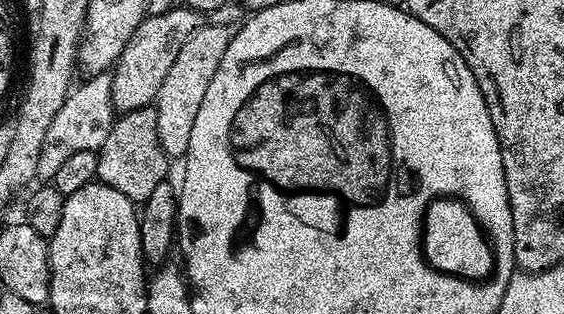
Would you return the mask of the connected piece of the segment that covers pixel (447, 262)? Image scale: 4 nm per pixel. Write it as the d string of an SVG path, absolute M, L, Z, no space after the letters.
M448 196L436 199L424 215L424 234L421 236L425 259L436 271L458 275L469 282L485 280L495 268L491 243L480 224L463 202Z

